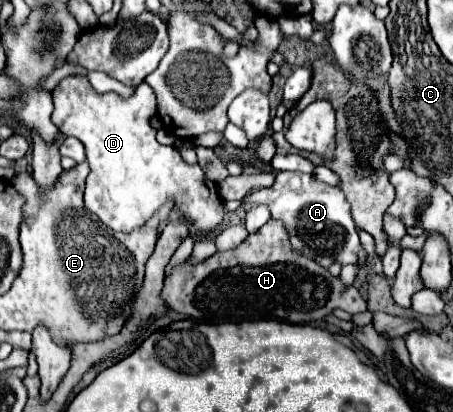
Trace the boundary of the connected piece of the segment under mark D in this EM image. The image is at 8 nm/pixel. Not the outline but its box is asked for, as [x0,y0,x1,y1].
[54,75,224,233]

